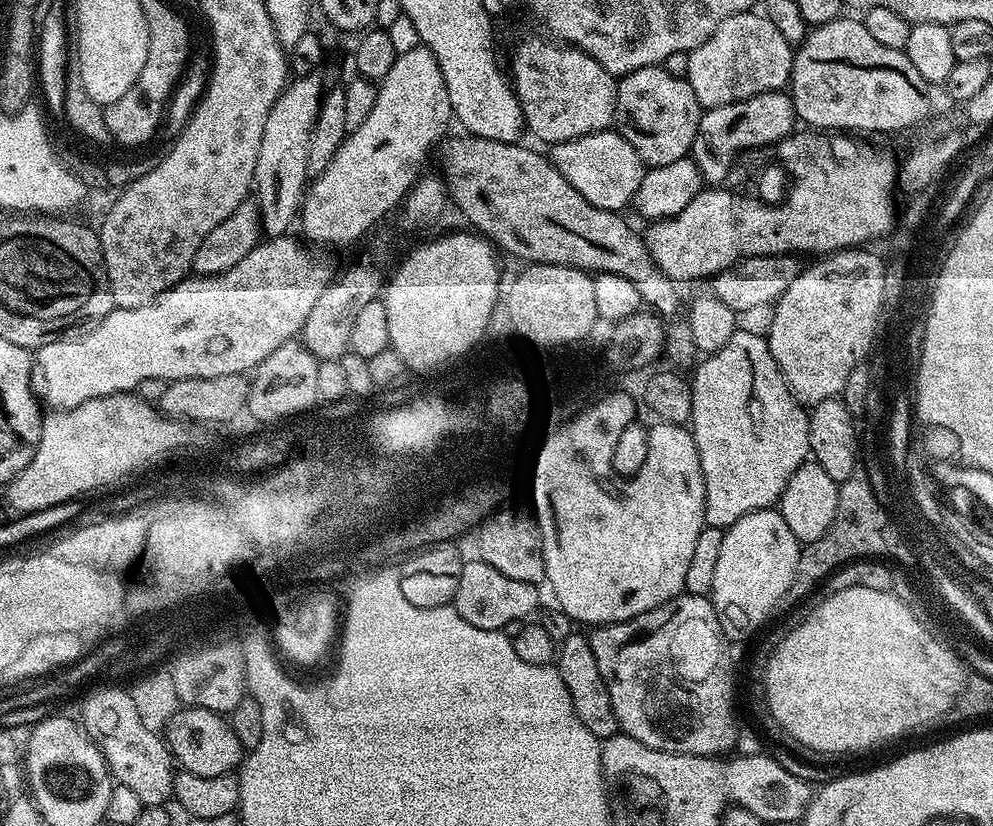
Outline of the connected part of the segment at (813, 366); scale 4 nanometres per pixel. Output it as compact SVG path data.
M867 247L846 248L842 252L825 255L817 264L805 267L786 286L771 309L772 321L768 324L766 339L770 346L770 354L774 354L774 362L778 362L780 372L784 376L788 389L796 396L796 401L805 406L818 402L837 399L846 386L846 378L850 378L850 370L865 363L873 351L876 341L880 307L883 304L883 274L885 261L880 261Z

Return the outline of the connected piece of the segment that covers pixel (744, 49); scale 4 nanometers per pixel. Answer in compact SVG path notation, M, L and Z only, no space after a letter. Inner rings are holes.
M749 10L726 18L702 46L687 53L686 79L701 109L726 106L763 92L778 92L791 81L793 45L782 38L767 14L757 12Z

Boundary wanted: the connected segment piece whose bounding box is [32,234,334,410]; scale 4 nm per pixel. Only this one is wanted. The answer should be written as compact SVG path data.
M292 234L261 239L256 248L250 250L250 254L246 254L246 258L242 258L242 262L238 262L238 266L226 270L220 276L193 275L191 278L185 278L176 283L170 290L158 294L158 298L154 298L154 302L150 302L146 306L138 306L137 308L113 307L111 314L104 321L89 330L89 332L85 332L83 336L57 338L48 341L46 346L35 349L34 352L32 391L36 393L37 397L47 407L49 404L49 409L63 410L78 406L90 398L102 398L115 392L131 393L133 390L139 389L140 383L146 378L158 378L159 380L171 382L173 380L181 380L182 378L218 378L222 374L251 373L262 361L270 358L270 354L274 354L274 350L278 350L278 346L282 346L287 340L294 340L299 337L302 326L310 314L310 309L314 307L314 301L322 295L322 290L326 290L326 286L333 279L334 272L328 269L327 262L319 260L311 252L313 249L307 243L304 244L299 244L292 237Z

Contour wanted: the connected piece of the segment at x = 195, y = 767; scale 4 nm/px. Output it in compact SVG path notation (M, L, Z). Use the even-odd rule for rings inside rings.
M187 706L181 707L170 718L166 727L166 743L175 763L183 771L192 772L195 776L205 776L208 780L216 780L229 775L241 763L240 736L224 720L227 719L219 712Z

